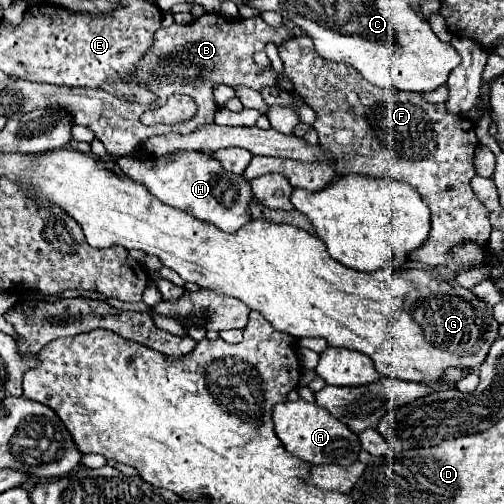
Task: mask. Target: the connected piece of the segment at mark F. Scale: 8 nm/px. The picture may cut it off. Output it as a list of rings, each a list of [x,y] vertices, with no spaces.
[[[306,35],[290,37],[288,41],[280,43],[278,55],[284,63],[286,77],[294,85],[294,91],[316,113],[316,121],[312,127],[318,131],[320,145],[324,145],[324,149],[328,149],[334,155],[334,169],[342,175],[358,173],[358,175],[368,175],[376,179],[392,177],[398,181],[406,181],[418,191],[422,201],[430,207],[432,229],[424,245],[410,253],[412,261],[420,261],[428,267],[446,265],[450,269],[452,263],[448,253],[452,247],[462,245],[466,241],[472,241],[480,247],[488,245],[488,239],[492,233],[492,225],[488,221],[490,211],[480,203],[480,199],[474,195],[470,187],[470,179],[476,177],[474,153],[478,147],[476,123],[472,119],[450,113],[446,105],[428,103],[418,93],[376,87],[366,79],[362,79],[360,73],[354,73],[354,69],[350,69],[348,65],[334,65],[330,61],[322,61],[320,57],[314,57],[314,45]]]

